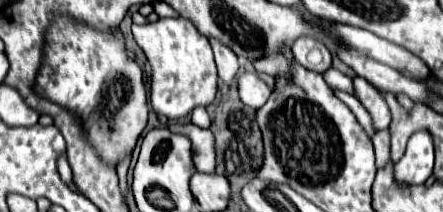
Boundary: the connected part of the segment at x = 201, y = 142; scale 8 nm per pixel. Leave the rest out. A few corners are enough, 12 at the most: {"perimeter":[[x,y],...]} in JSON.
{"perimeter":[[171,125],[191,141],[199,173],[215,171],[215,143],[209,129]]}

